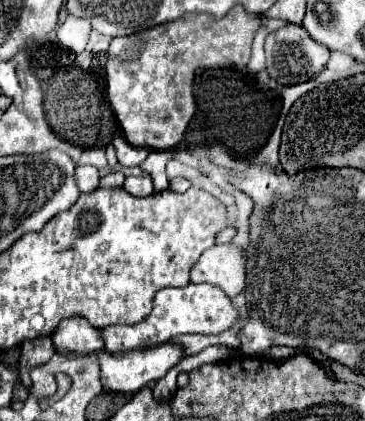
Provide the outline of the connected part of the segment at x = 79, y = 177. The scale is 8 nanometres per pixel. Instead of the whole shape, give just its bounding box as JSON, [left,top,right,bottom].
[75,165,99,193]

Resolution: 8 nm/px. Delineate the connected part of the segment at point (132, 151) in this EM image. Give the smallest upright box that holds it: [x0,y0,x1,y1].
[113,135,149,167]

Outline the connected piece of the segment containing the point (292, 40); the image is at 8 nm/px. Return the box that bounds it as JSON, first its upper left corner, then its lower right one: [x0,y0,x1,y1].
[265,23,329,85]

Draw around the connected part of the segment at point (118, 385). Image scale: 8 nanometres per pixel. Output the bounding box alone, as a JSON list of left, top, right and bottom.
[97,343,185,393]

